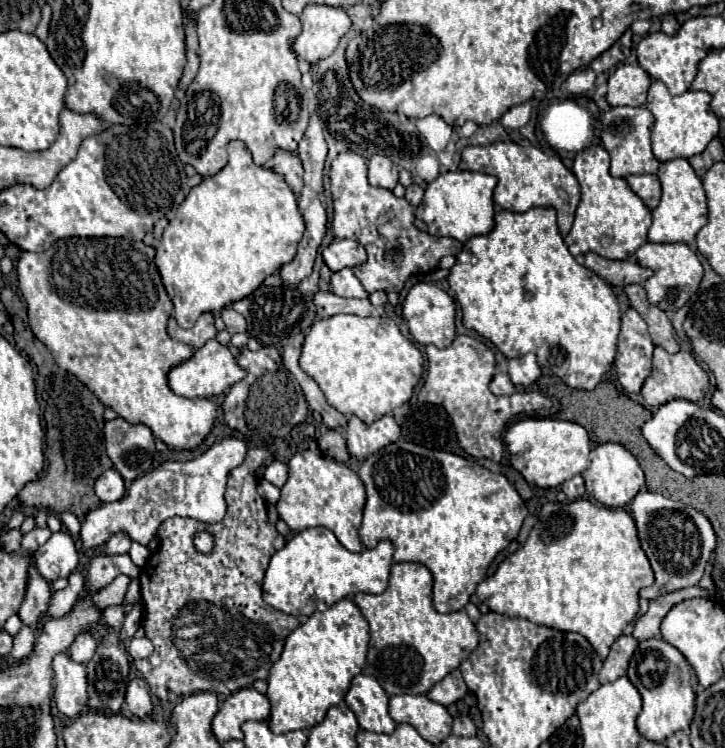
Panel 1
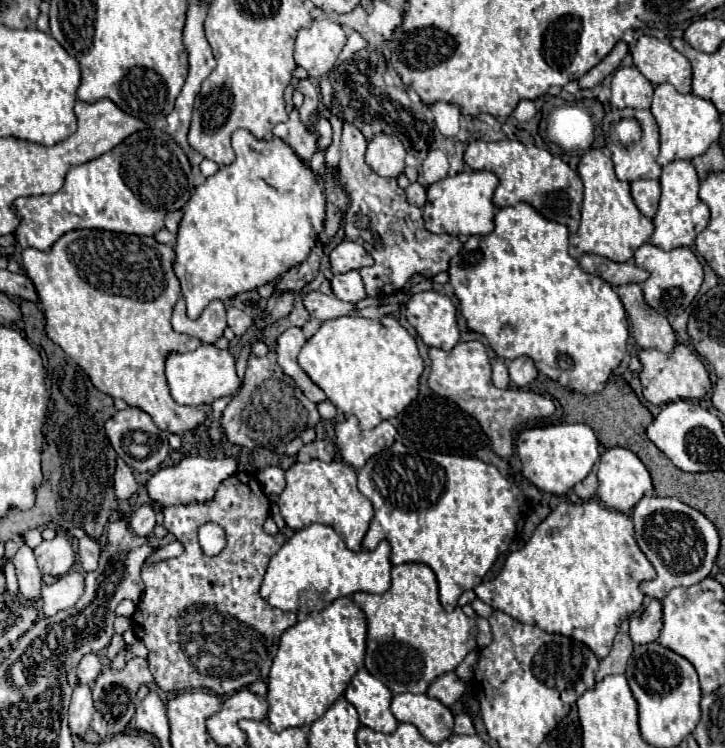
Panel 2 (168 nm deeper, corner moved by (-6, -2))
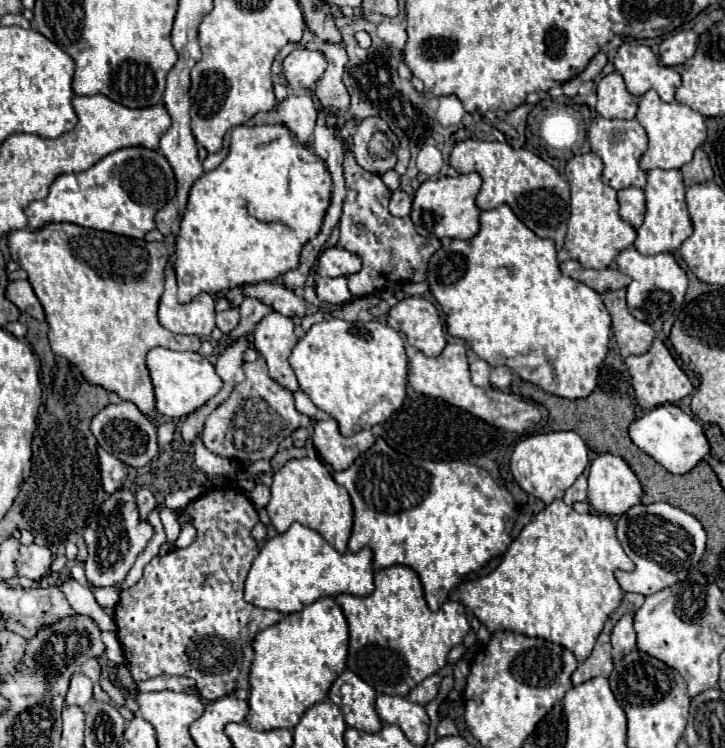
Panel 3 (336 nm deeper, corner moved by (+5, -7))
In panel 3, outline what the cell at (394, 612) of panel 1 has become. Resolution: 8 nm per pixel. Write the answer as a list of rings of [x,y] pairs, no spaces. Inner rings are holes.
[[[394,565],[386,567],[374,573],[374,593],[368,597],[356,597],[356,595],[338,595],[336,603],[342,607],[348,627],[350,627],[350,651],[348,651],[348,669],[356,673],[360,679],[364,679],[368,685],[376,689],[376,693],[384,695],[408,695],[422,679],[438,673],[446,661],[452,647],[460,645],[470,631],[466,609],[456,601],[446,601],[444,607],[440,607],[436,613],[428,609],[424,601],[424,589],[422,583],[410,567]]]

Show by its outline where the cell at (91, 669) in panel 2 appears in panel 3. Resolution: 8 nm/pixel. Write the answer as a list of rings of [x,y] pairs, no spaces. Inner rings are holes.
[[[76,673],[70,679],[70,689],[66,695],[68,705],[78,705],[84,707],[92,699],[92,681],[84,673]]]

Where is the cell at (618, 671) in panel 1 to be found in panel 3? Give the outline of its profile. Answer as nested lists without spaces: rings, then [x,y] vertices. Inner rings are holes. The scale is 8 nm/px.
[[[600,633],[592,655],[578,665],[578,669],[572,675],[572,685],[580,685],[594,677],[610,677],[612,673],[612,647],[610,637],[606,633]]]

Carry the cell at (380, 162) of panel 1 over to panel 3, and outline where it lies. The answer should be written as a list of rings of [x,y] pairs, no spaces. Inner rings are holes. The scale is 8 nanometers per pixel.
[[[368,117],[368,119],[364,119],[364,121],[356,127],[356,133],[354,133],[354,137],[352,137],[352,153],[354,153],[354,157],[356,157],[356,163],[358,163],[360,167],[364,167],[366,171],[384,175],[386,171],[394,169],[394,165],[396,165],[396,153],[394,153],[394,151],[396,151],[396,137],[394,137],[394,133],[388,129],[388,125],[386,125],[382,119],[378,119],[378,117]],[[376,131],[382,131],[384,135],[388,135],[388,139],[390,139],[392,145],[394,145],[394,149],[388,153],[386,159],[376,159],[376,157],[372,157],[372,153],[370,153],[370,141],[372,141],[372,137],[374,137]]]

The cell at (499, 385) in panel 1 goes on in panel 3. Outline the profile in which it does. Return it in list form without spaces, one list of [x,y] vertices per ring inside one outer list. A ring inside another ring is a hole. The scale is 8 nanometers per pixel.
[[[482,359],[472,361],[472,363],[470,363],[472,383],[474,383],[474,385],[478,385],[478,387],[488,389],[488,387],[490,387],[490,371],[492,371],[492,367],[490,367],[486,361],[482,361]]]

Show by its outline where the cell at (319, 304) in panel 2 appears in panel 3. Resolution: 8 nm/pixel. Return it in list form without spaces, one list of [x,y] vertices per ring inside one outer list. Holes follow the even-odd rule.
[[[278,283],[246,285],[244,295],[256,297],[256,299],[272,305],[272,309],[284,317],[304,317],[306,315],[306,301],[302,297],[298,297],[294,291],[288,291],[286,287],[282,287]]]

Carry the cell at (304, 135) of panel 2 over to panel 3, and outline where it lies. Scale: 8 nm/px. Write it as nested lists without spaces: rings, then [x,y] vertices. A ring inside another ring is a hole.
[[[288,95],[282,103],[276,105],[274,111],[266,115],[268,125],[284,123],[294,135],[298,143],[310,145],[312,127],[316,127],[316,105],[310,95]]]

